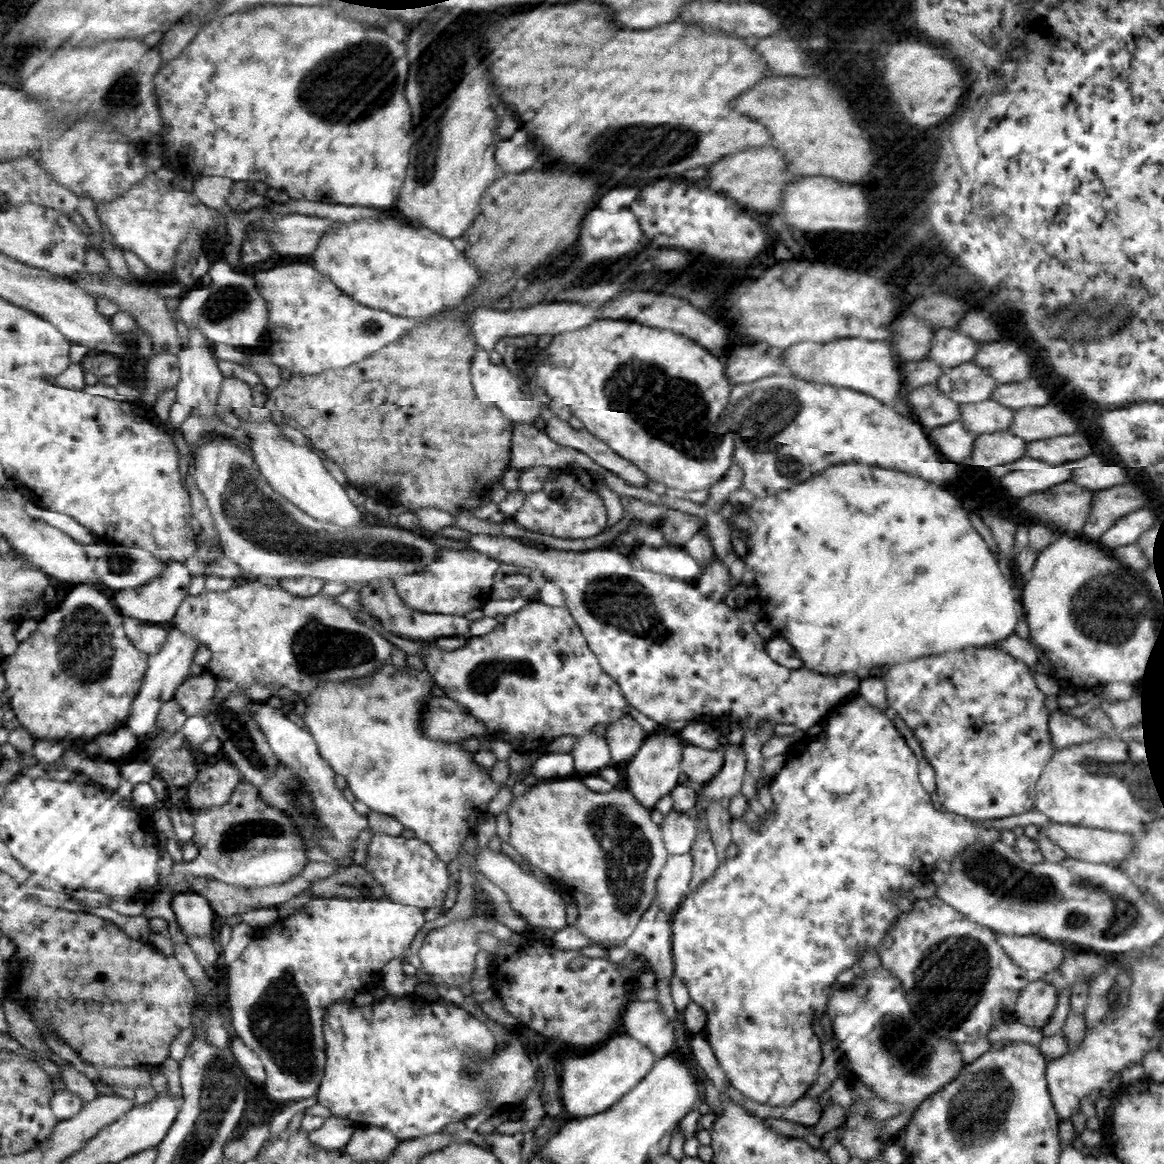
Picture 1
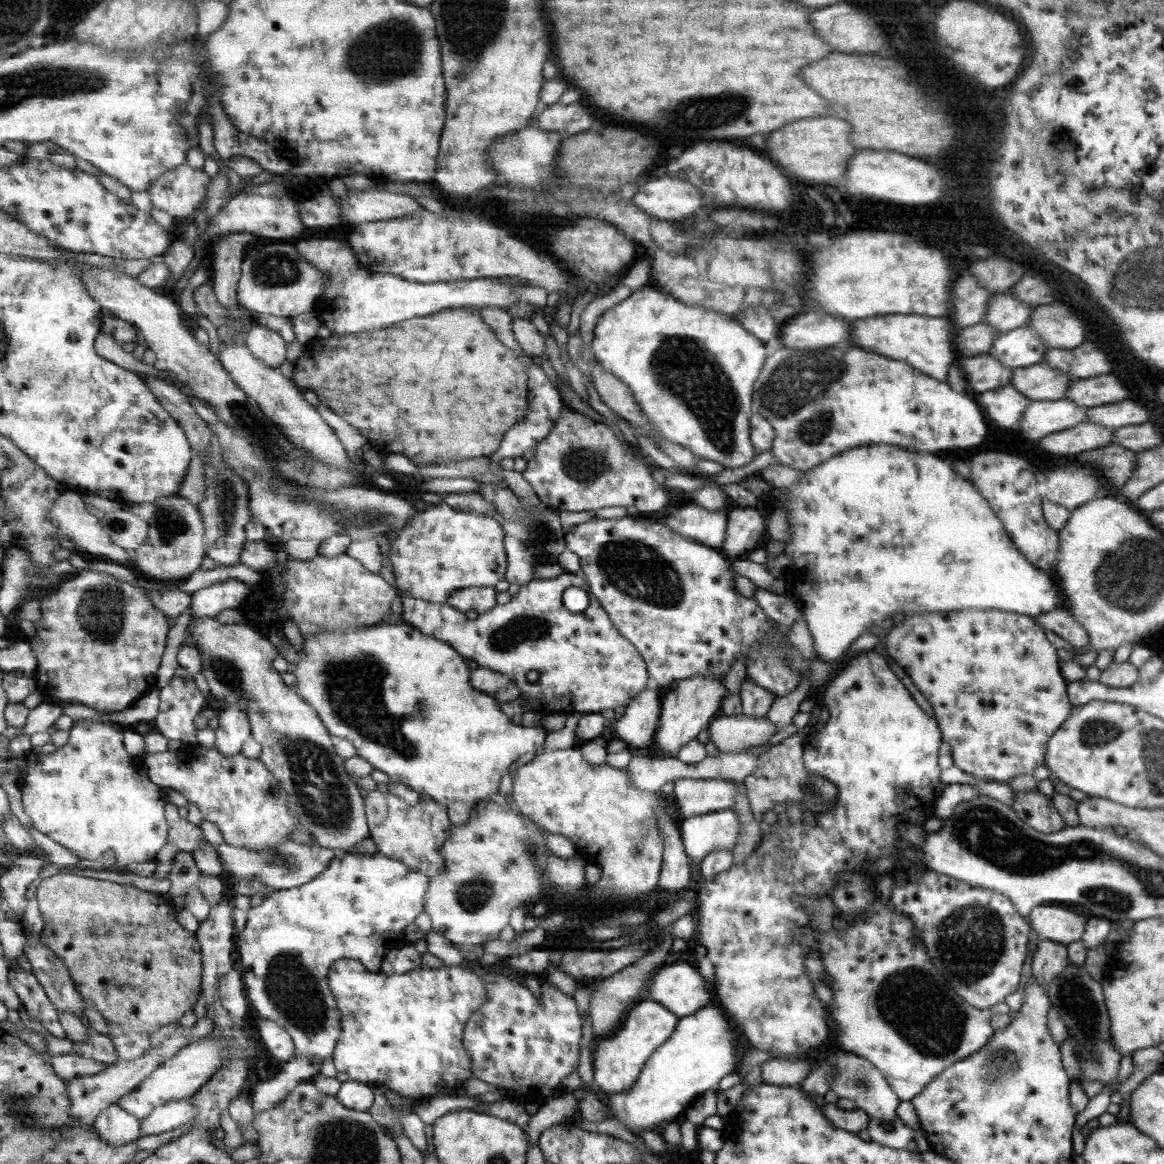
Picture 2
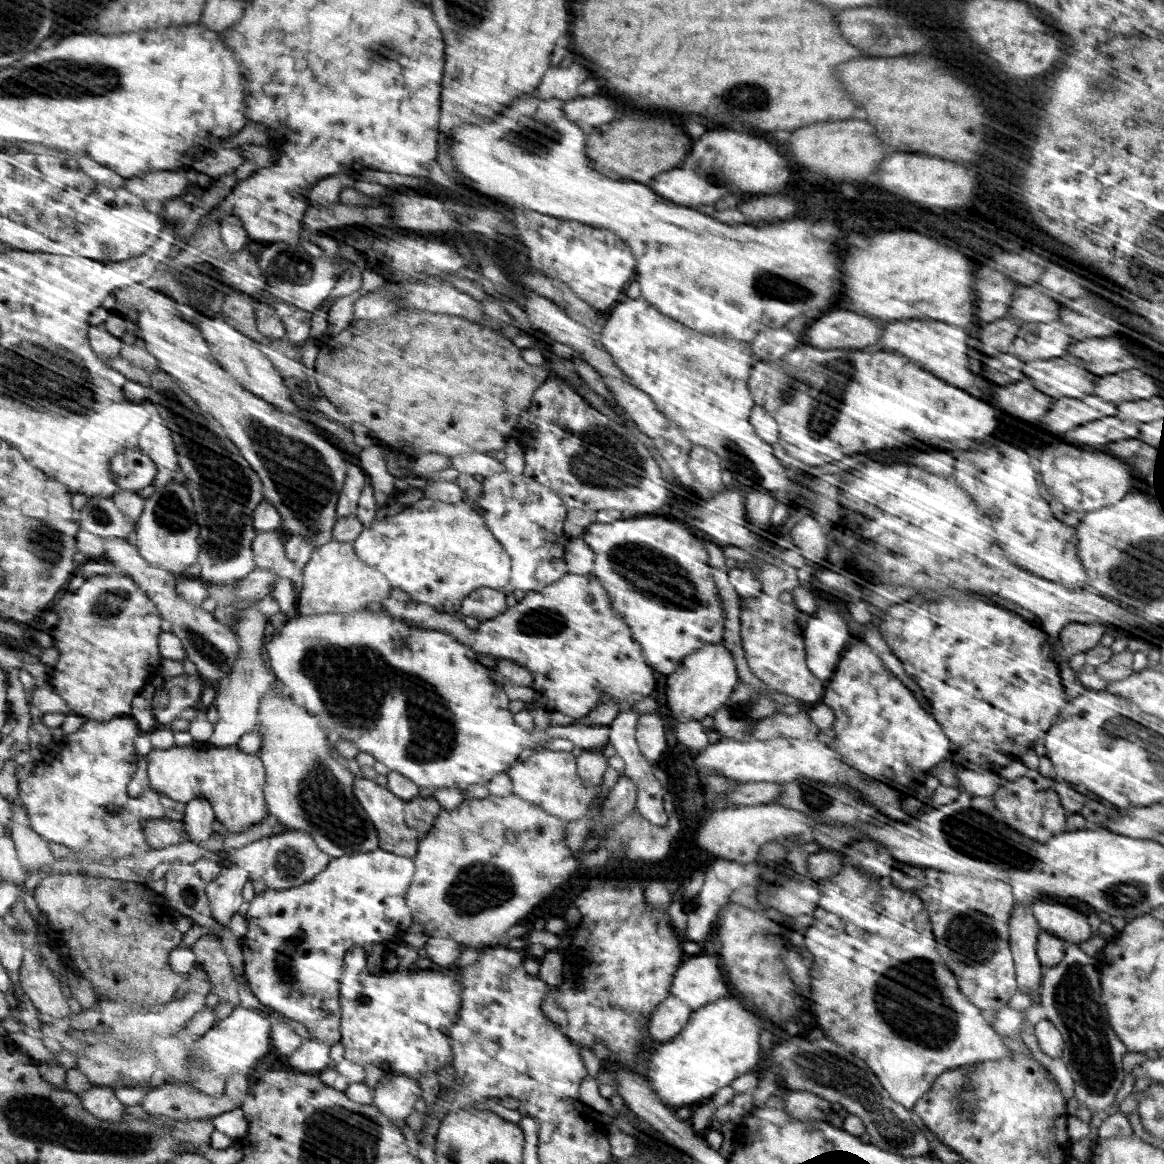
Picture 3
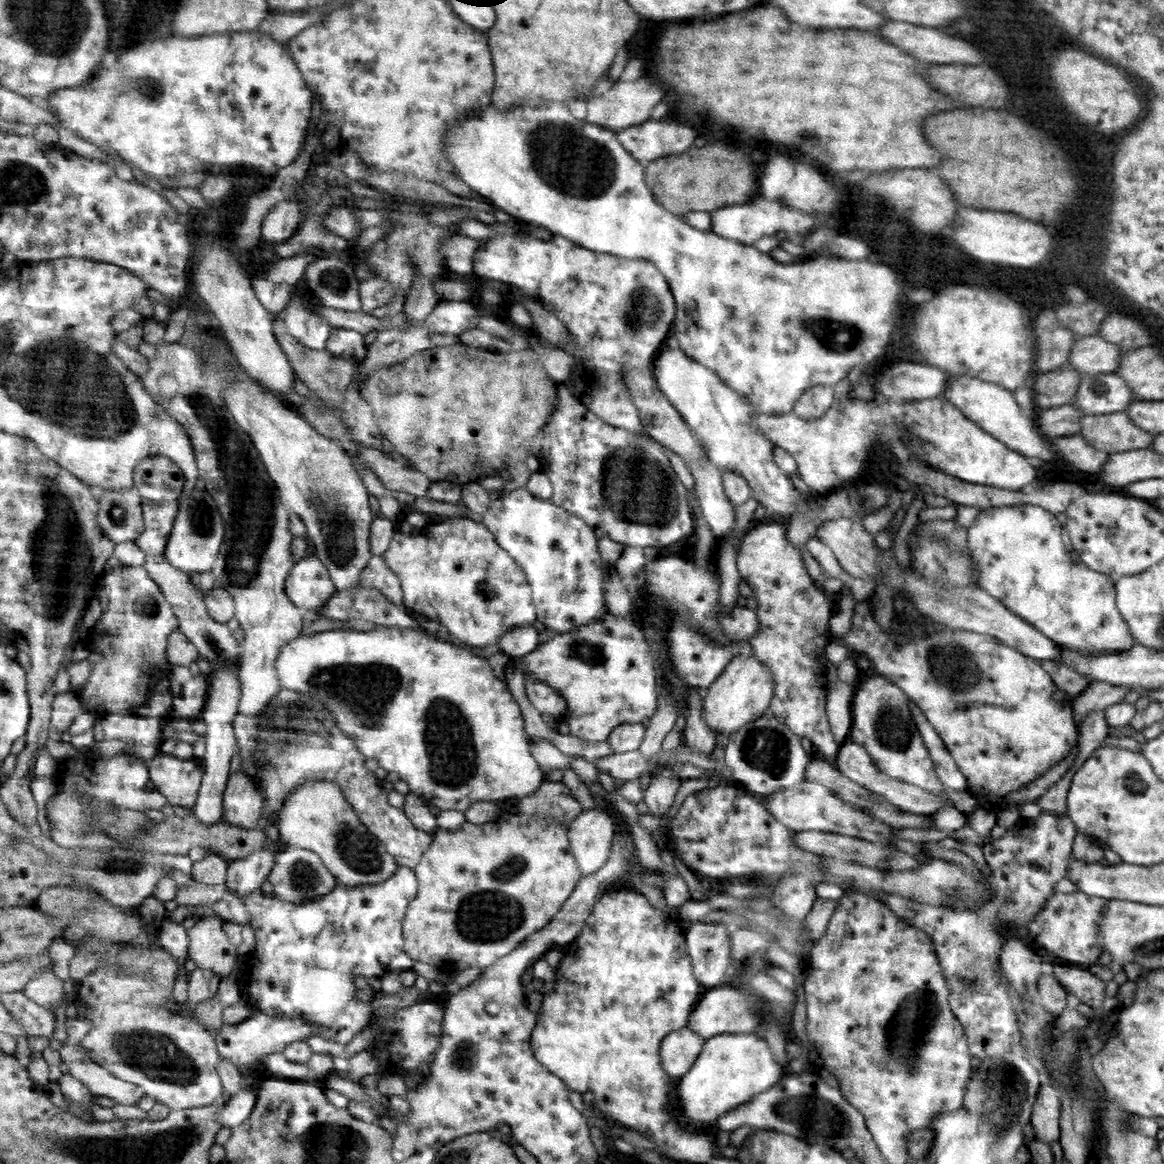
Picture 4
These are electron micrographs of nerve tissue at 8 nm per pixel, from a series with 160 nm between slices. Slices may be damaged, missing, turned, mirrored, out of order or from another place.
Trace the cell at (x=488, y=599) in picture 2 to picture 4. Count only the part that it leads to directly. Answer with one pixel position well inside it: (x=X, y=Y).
(x=519, y=643)

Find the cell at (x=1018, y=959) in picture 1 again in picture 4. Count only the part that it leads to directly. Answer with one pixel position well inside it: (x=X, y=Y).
(x=1091, y=992)

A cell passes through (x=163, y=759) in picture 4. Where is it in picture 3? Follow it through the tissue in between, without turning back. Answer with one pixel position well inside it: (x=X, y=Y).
(x=235, y=783)

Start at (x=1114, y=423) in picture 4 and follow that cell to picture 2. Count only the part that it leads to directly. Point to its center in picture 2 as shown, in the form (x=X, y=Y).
(x=1039, y=382)

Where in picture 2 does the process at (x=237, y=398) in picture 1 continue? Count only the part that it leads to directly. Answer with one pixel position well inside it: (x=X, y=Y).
(x=267, y=345)

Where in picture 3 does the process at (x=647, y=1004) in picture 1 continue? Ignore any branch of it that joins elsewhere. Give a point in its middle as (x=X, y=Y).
(x=700, y=982)

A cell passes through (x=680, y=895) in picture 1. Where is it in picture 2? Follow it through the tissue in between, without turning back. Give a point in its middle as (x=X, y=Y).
(x=702, y=835)

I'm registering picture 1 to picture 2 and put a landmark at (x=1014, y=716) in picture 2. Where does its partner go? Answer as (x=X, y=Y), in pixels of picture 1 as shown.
(x=999, y=746)

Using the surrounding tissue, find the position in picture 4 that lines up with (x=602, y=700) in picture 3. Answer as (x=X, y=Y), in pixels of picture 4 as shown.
(x=619, y=735)

